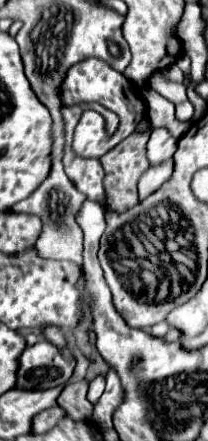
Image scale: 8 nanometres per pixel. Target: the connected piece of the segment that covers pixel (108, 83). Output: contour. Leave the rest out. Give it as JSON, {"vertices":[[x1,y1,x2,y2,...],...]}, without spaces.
{"vertices":[[87,60,83,64,75,64,67,72,67,80,63,82,63,104,71,106,79,102,99,102,119,116,119,128,117,134,111,136,111,148,123,138,127,138,133,128,145,118,145,104,141,96,137,96,137,90,131,86,131,82,113,68,107,68,107,64,103,64,101,60]]}

